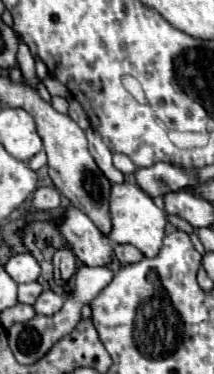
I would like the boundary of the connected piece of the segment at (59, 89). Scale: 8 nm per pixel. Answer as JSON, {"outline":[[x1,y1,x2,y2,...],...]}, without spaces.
{"outline":[[47,75,47,77,43,80,43,83,52,96,57,95,65,98,69,96,69,91,67,87,56,80,54,76]]}

